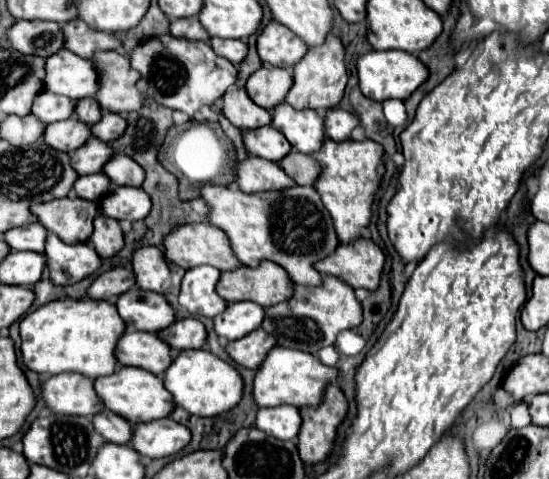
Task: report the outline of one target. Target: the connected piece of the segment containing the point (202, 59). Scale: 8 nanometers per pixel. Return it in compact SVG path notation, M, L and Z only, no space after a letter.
M171 34L153 36L141 42L131 50L129 60L131 68L141 74L137 88L145 98L171 110L183 110L189 116L193 116L199 106L215 104L215 100L219 100L237 80L237 68L229 60L217 56L207 42L173 38Z

